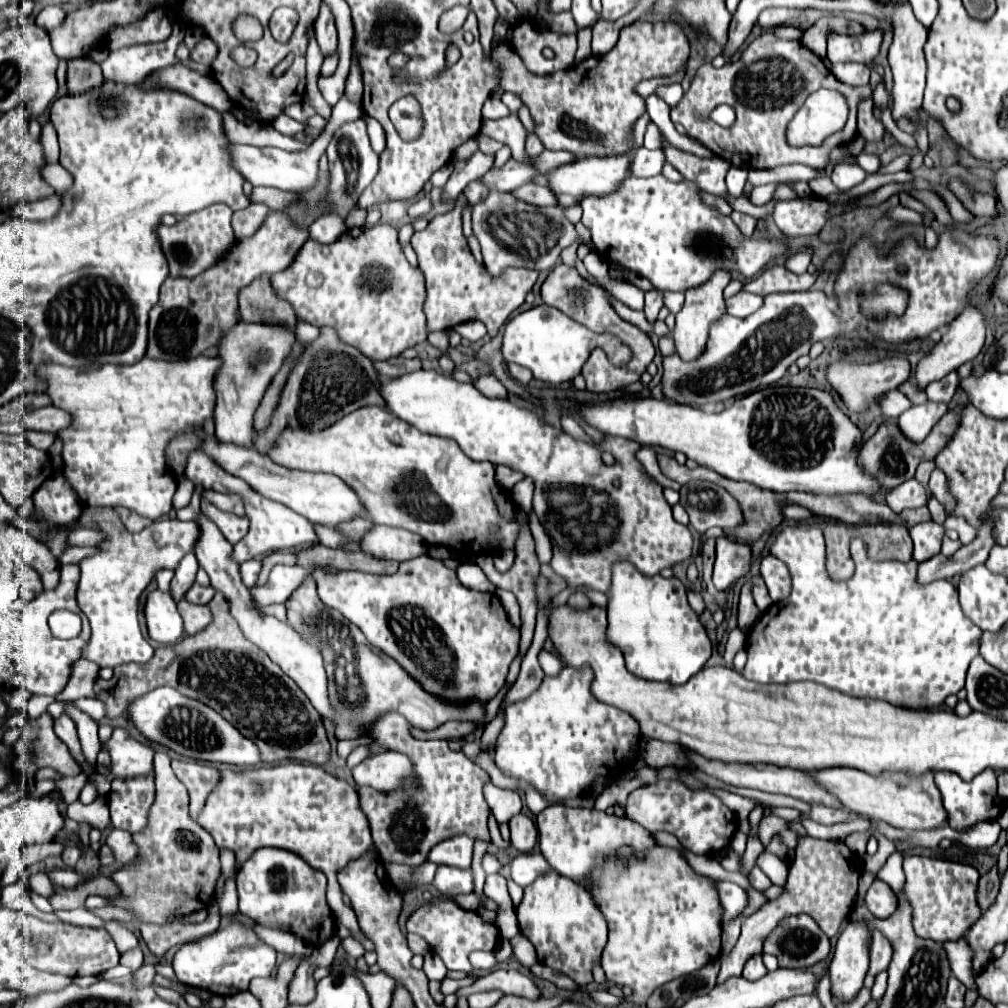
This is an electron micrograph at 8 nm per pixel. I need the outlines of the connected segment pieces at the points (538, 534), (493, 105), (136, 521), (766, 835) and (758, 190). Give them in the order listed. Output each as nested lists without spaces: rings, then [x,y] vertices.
[[[530,513],[530,529],[532,529],[532,537],[536,541],[536,557],[540,563],[550,563],[552,559],[552,543],[548,539],[548,535],[544,533],[544,527],[538,523],[536,515]]]
[[[488,99],[486,103],[488,103],[488,105],[484,105],[484,117],[500,119],[500,117],[506,117],[506,115],[508,115],[508,109],[502,107],[500,101],[492,101],[492,99]]]
[[[116,508],[118,515],[120,515],[120,519],[130,531],[140,531],[142,527],[146,527],[146,519],[144,517],[140,517],[138,513],[132,513],[132,511],[128,511],[126,508]]]
[[[764,815],[762,821],[760,821],[760,841],[762,845],[768,845],[772,841],[772,837],[780,831],[788,829],[788,821],[786,819],[780,819],[776,815]]]
[[[760,185],[760,187],[754,187],[750,191],[750,197],[748,199],[754,205],[766,205],[768,201],[772,200],[774,189],[776,189],[776,185]]]

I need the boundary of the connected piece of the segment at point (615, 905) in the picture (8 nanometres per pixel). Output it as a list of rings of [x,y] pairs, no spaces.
[[[648,849],[646,861],[640,863],[632,859],[628,869],[622,869],[616,863],[606,865],[600,877],[600,885],[596,885],[596,889],[590,889],[590,893],[600,905],[600,911],[604,913],[610,929],[608,943],[602,951],[602,967],[606,971],[606,977],[612,983],[628,985],[634,991],[630,999],[636,1005],[644,1005],[648,997],[654,993],[654,989],[704,967],[720,953],[722,907],[718,895],[714,893],[712,881],[708,877],[694,873],[676,849]]]

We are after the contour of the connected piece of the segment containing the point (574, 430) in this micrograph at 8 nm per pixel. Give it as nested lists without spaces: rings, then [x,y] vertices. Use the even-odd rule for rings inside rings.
[[[564,415],[562,419],[560,419],[560,425],[562,425],[562,429],[566,431],[566,433],[570,433],[570,435],[574,435],[574,437],[578,437],[578,439],[590,439],[584,431],[582,431],[582,427],[570,417],[570,415]]]

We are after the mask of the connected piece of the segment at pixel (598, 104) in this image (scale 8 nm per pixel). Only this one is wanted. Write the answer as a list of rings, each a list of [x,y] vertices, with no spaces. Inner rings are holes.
[[[674,19],[656,21],[656,23],[636,21],[620,31],[620,39],[610,53],[600,57],[590,57],[574,69],[570,67],[552,75],[534,75],[520,63],[520,57],[508,45],[506,39],[496,35],[492,39],[492,59],[500,73],[498,79],[506,91],[514,91],[528,105],[532,121],[534,121],[534,135],[538,135],[538,139],[542,141],[546,149],[574,151],[580,159],[628,153],[630,151],[626,143],[628,131],[632,129],[636,119],[644,113],[644,99],[634,93],[634,87],[644,79],[674,75],[686,63],[688,53],[690,53],[690,43],[684,33],[684,27],[678,21]]]

